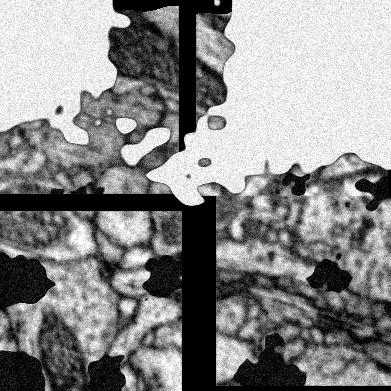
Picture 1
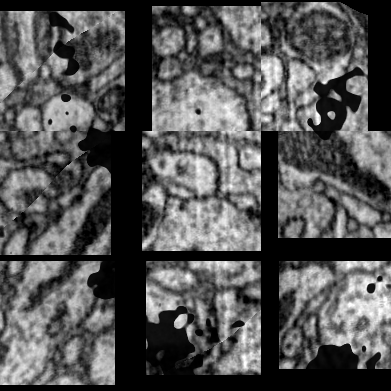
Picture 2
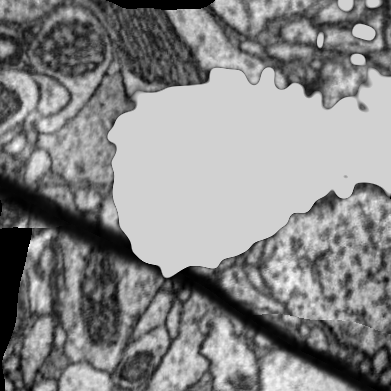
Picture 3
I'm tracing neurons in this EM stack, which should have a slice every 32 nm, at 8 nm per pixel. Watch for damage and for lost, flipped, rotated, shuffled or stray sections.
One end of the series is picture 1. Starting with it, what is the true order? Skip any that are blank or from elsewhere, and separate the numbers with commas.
1, 3, 2

